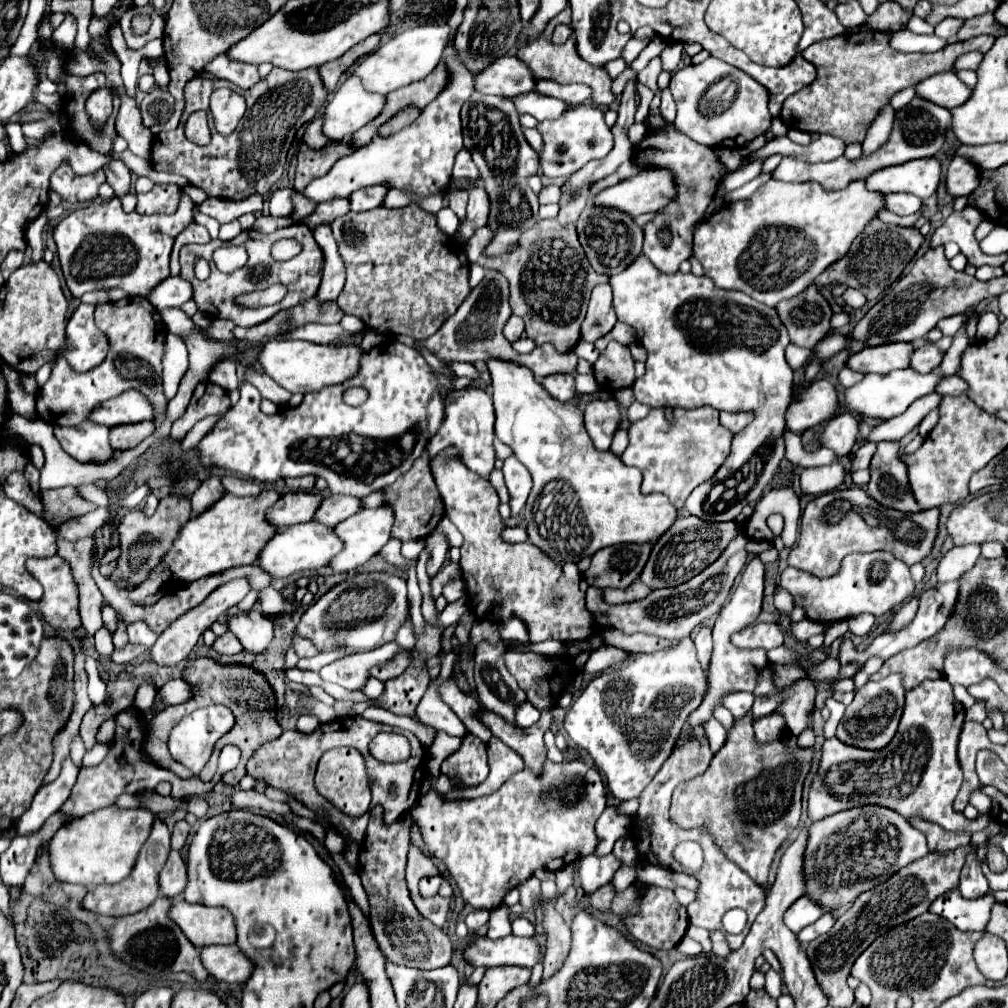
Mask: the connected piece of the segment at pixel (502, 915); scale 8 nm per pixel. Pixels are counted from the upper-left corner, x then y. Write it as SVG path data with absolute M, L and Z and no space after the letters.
M502 904L498 910L494 910L490 914L490 922L488 922L488 936L490 938L500 938L510 934L510 908L506 904Z

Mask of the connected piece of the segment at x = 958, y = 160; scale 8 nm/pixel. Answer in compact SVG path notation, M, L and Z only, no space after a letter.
M954 156L948 172L946 172L946 192L952 198L968 196L978 186L978 168L970 164L970 160L962 160L962 156Z

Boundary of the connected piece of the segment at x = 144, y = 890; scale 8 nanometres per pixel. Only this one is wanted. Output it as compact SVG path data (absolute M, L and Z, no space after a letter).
M156 818L154 826L150 830L150 836L146 840L146 844L142 846L138 860L130 872L130 876L126 876L126 880L112 884L112 886L102 886L102 888L94 888L92 892L88 890L86 898L84 898L84 908L94 912L94 914L102 914L102 916L128 916L128 914L136 914L144 908L148 908L156 898L158 898L158 872L162 870L162 864L166 862L166 856L170 852L170 842L168 842L168 828L166 824Z

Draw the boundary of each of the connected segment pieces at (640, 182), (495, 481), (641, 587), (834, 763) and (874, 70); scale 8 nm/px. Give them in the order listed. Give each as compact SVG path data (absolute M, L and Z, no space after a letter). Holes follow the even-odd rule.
M644 170L638 176L626 178L594 196L594 206L614 208L632 218L656 212L674 198L674 182L670 172Z
M492 470L490 476L488 476L488 482L492 484L492 488L498 492L500 496L500 502L508 502L508 492L506 492L506 484L504 484L504 476L500 470Z
M640 580L634 582L634 586L628 586L626 590L606 590L606 602L634 602L634 600L640 600L644 598L646 594L650 594L652 590L646 588L646 584L642 584ZM612 596L612 600L610 600Z
M938 678L906 692L904 714L894 740L878 750L862 750L830 738L822 746L818 774L808 792L808 818L818 822L842 810L868 804L884 806L900 816L922 816L946 830L978 832L988 826L989 814L975 819L954 812L952 802L962 784L962 770L956 758L958 736L964 724L964 708L956 702L946 678Z
M870 30L846 32L846 36L842 34L842 36L836 36L830 40L820 40L820 42L814 42L812 46L808 46L802 52L802 56L816 66L816 78L812 84L808 84L806 88L794 92L792 96L788 96L784 100L780 116L792 116L790 118L792 126L802 130L802 132L832 134L832 136L844 140L844 144L862 144L870 124L876 120L876 116L882 112L882 108L886 108L890 104L890 100L896 92L910 88L910 86L916 86L920 80L924 80L936 72L952 70L950 64L954 64L954 60L968 50L988 52L992 48L992 42L994 42L992 36L978 36L978 38L972 38L966 42L958 42L954 46L946 46L938 54L904 54L904 52L898 52L890 46L890 36L892 34L870 32Z

